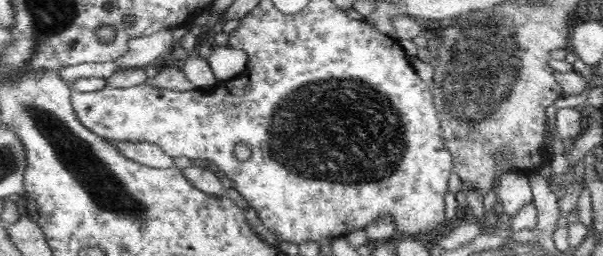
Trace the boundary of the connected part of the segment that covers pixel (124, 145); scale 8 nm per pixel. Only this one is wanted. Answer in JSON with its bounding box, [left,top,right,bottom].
[113,141,174,169]

